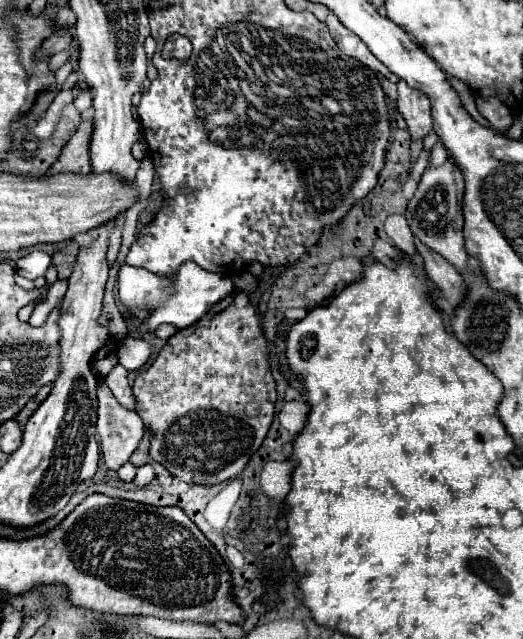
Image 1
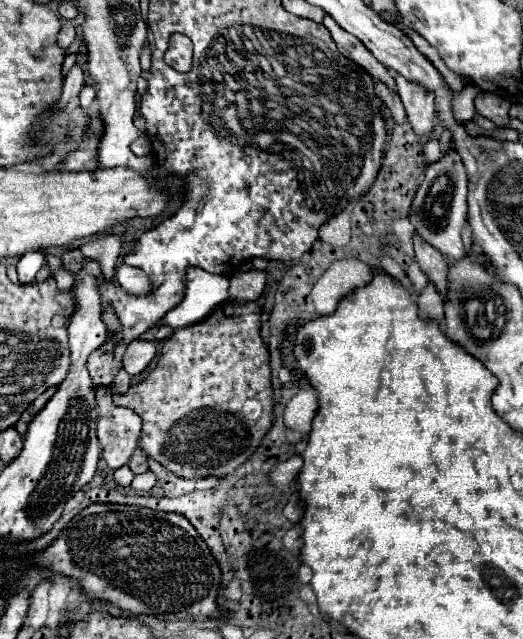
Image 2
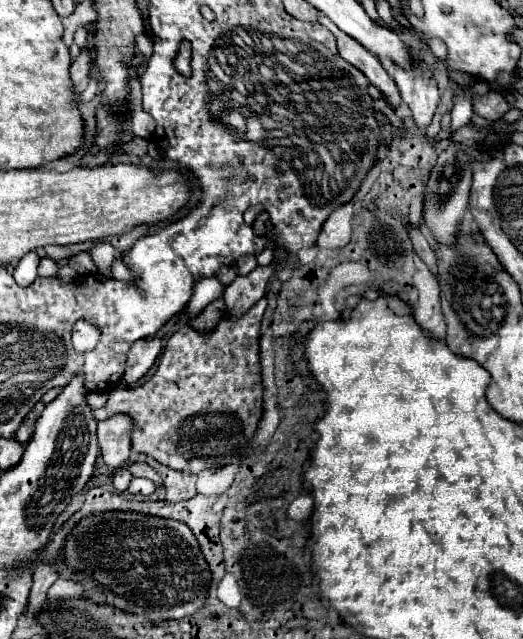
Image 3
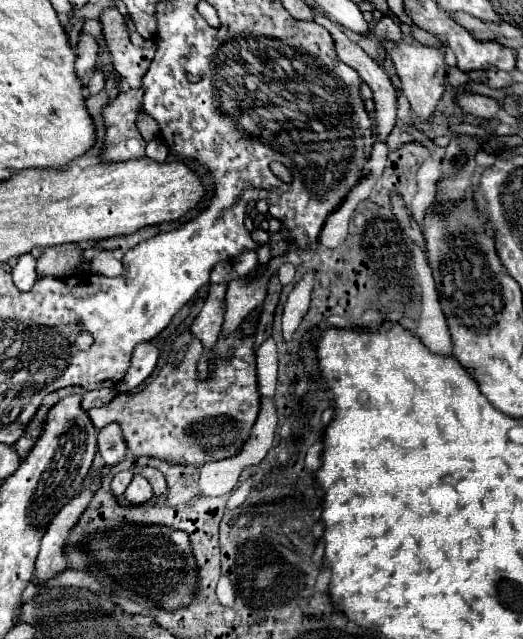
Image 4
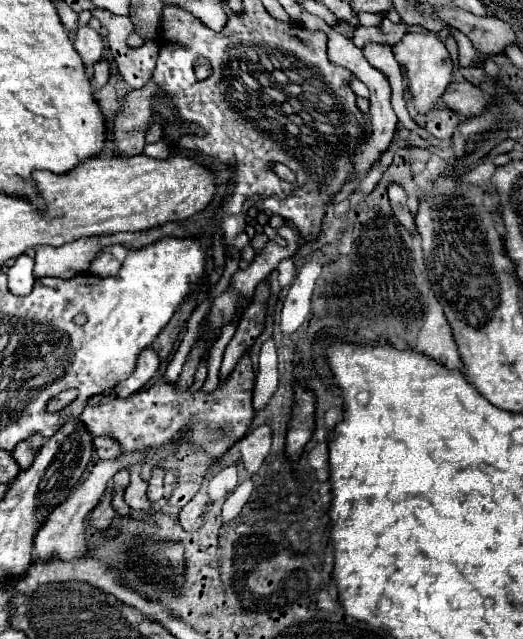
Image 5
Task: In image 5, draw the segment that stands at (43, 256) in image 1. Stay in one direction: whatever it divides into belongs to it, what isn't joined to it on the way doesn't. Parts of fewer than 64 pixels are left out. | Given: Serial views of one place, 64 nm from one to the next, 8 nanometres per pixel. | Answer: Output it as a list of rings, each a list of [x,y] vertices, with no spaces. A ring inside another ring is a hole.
[[[22,254],[16,258],[16,264],[8,270],[8,286],[14,294],[24,296],[32,290],[34,280],[36,280],[32,268],[34,268],[34,260],[30,256]]]

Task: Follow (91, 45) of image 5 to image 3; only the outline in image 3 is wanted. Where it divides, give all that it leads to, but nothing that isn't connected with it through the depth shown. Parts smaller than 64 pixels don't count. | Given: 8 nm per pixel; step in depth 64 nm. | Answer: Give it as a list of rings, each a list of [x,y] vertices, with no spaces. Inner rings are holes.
[[[88,46],[86,48],[82,48],[82,52],[80,52],[80,56],[72,62],[72,66],[70,66],[70,80],[72,80],[72,90],[76,92],[76,94],[80,94],[84,88],[86,88],[86,84],[88,84],[88,80],[90,80],[90,54],[88,54]]]

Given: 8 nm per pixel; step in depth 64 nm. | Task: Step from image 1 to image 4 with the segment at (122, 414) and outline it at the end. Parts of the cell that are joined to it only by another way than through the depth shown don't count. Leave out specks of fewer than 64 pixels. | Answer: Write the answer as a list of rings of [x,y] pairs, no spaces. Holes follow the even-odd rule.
[[[112,422],[98,430],[98,450],[108,466],[114,466],[126,458],[128,446],[118,422]]]

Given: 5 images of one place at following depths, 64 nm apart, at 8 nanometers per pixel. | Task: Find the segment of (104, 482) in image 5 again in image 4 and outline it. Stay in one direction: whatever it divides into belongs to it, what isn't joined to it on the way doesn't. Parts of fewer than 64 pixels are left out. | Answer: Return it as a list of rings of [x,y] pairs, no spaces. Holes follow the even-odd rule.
[[[96,478],[90,488],[82,490],[76,498],[72,498],[70,504],[66,504],[62,508],[62,512],[58,512],[54,516],[54,520],[50,522],[50,526],[42,538],[40,554],[36,558],[36,574],[34,574],[34,586],[36,588],[44,588],[46,580],[54,578],[58,572],[62,572],[66,568],[64,546],[66,546],[68,530],[74,526],[74,522],[86,510],[92,494],[100,488],[100,482],[102,482],[102,478]]]

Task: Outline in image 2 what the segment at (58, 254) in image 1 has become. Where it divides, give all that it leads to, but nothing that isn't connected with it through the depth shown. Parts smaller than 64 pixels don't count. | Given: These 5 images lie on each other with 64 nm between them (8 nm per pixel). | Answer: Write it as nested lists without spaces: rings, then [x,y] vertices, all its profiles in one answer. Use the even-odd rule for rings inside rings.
[[[78,248],[66,250],[66,252],[62,254],[62,266],[64,266],[68,272],[72,272],[72,274],[76,274],[76,272],[82,268],[82,260],[84,260],[84,256],[82,256],[82,252],[80,252]]]

